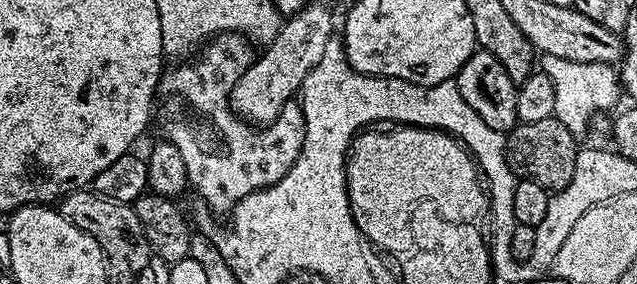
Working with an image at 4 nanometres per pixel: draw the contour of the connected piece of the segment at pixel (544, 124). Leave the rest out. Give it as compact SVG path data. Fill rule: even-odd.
M556 117L548 120L532 120L514 127L506 134L506 156L511 172L519 179L535 181L549 192L563 190L572 180L576 168L579 139Z

